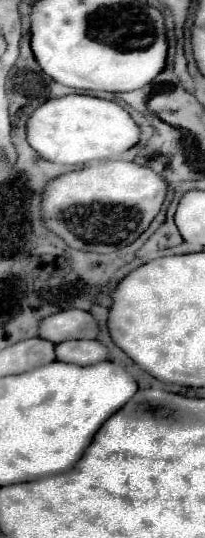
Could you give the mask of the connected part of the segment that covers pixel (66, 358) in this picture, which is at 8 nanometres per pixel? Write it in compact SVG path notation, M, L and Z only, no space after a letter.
M64 341L56 345L56 357L58 361L84 367L108 361L108 349L100 341Z

